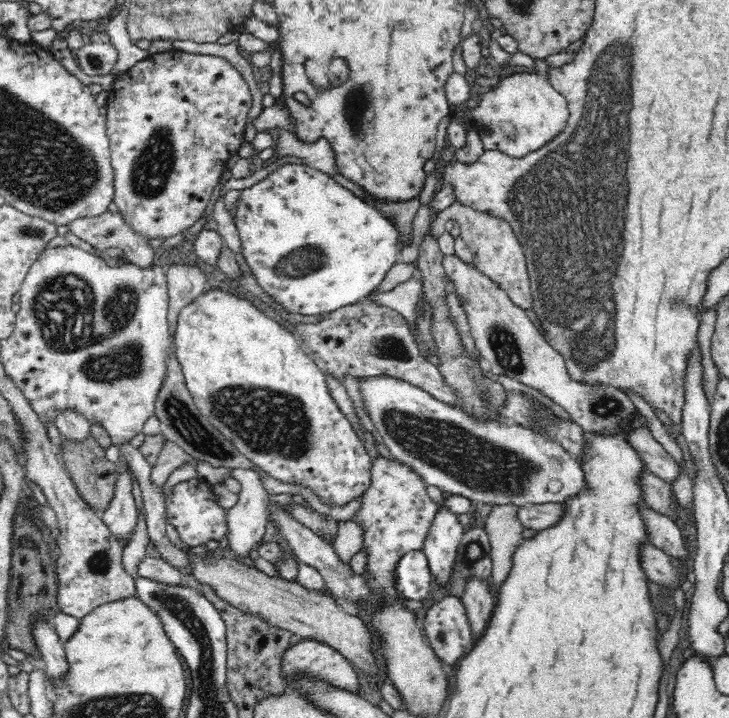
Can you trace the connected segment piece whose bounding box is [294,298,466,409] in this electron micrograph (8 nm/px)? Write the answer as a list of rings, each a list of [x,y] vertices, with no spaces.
[[[368,298],[333,311],[316,323],[294,323],[294,331],[300,346],[322,372],[330,372],[343,381],[346,375],[356,378],[388,375],[423,388],[446,404],[466,408],[460,391],[446,381],[438,366],[420,358],[406,320],[396,311]]]

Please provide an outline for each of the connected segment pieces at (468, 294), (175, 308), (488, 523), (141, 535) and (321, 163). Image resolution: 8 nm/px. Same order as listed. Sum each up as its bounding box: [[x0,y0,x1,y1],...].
[[442,255,634,433],[166,262,206,332],[479,506,524,596],[121,509,149,579],[275,129,340,176]]

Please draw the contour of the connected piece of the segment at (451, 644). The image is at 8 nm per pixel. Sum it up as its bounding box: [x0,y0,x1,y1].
[422,594,476,665]

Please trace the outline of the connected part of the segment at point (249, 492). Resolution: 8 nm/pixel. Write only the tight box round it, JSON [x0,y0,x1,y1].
[227,465,270,555]

